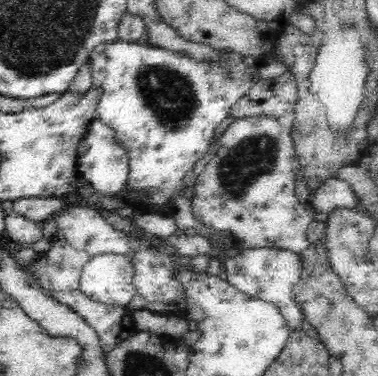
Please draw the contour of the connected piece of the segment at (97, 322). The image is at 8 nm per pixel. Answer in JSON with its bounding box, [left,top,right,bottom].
[51,290,138,352]

